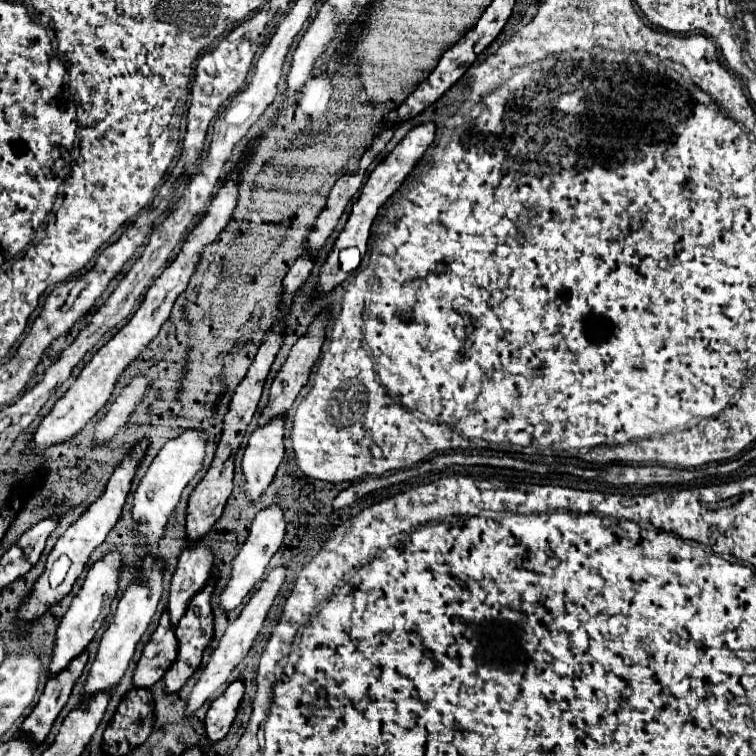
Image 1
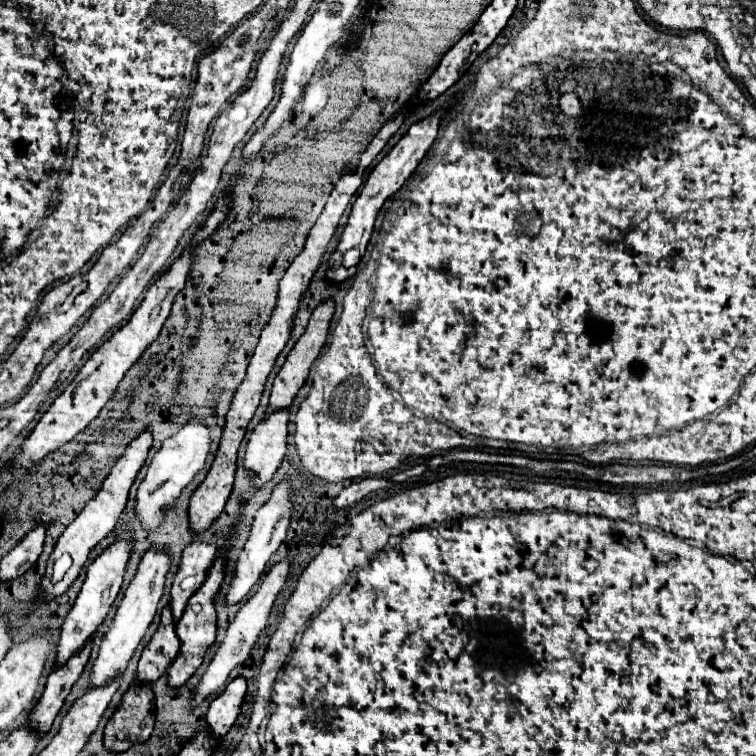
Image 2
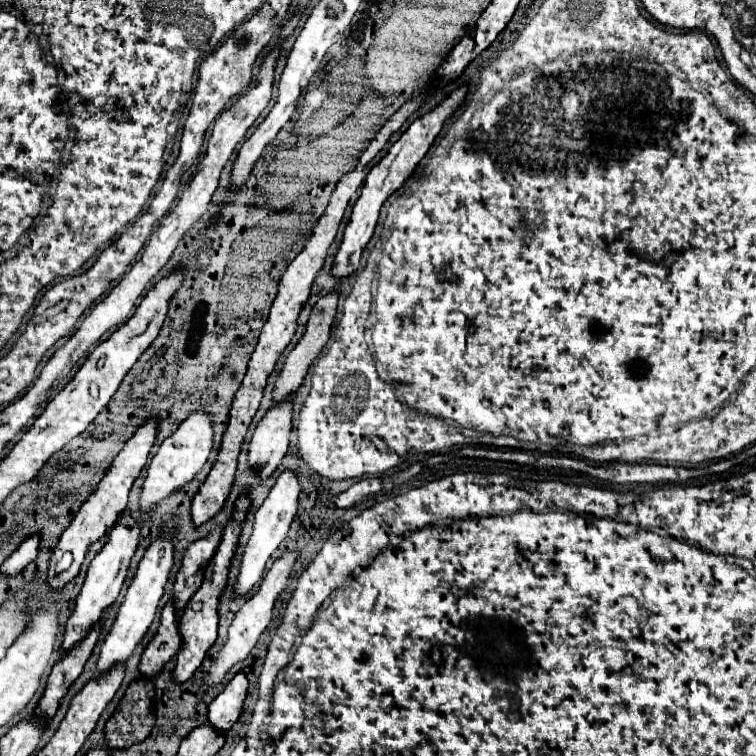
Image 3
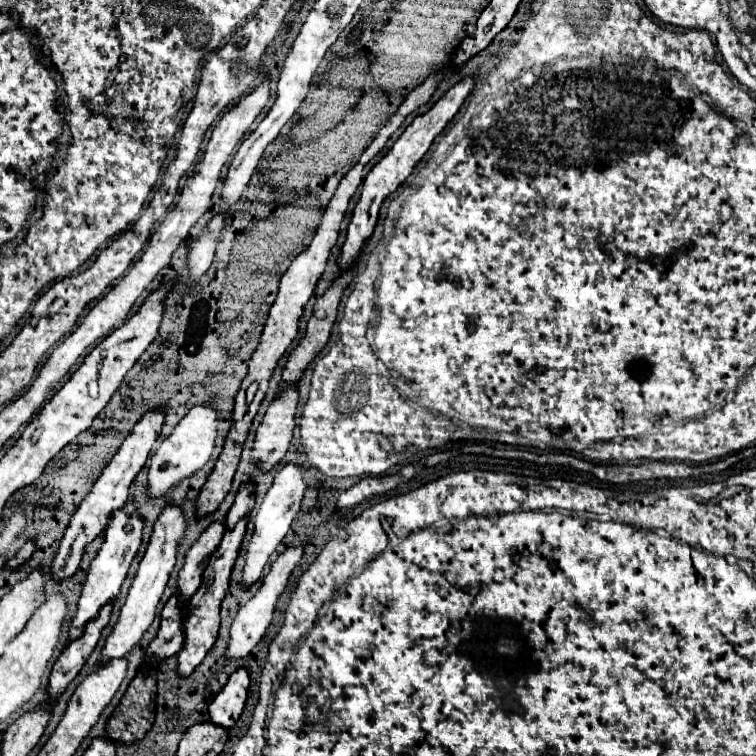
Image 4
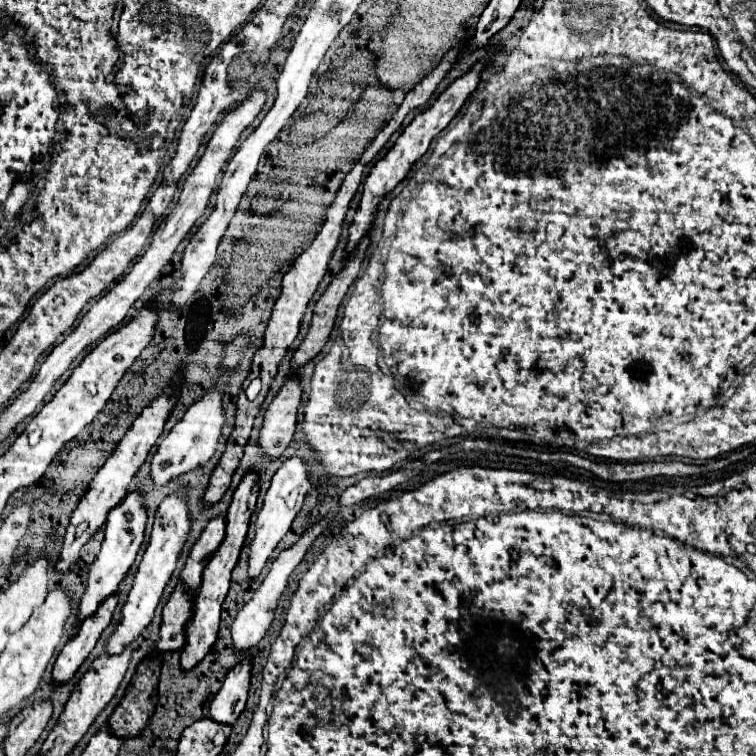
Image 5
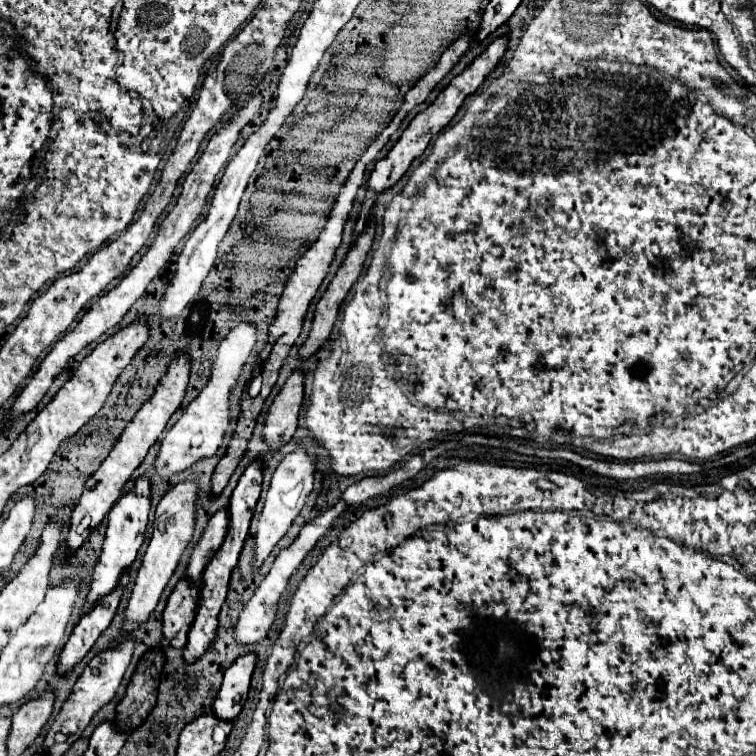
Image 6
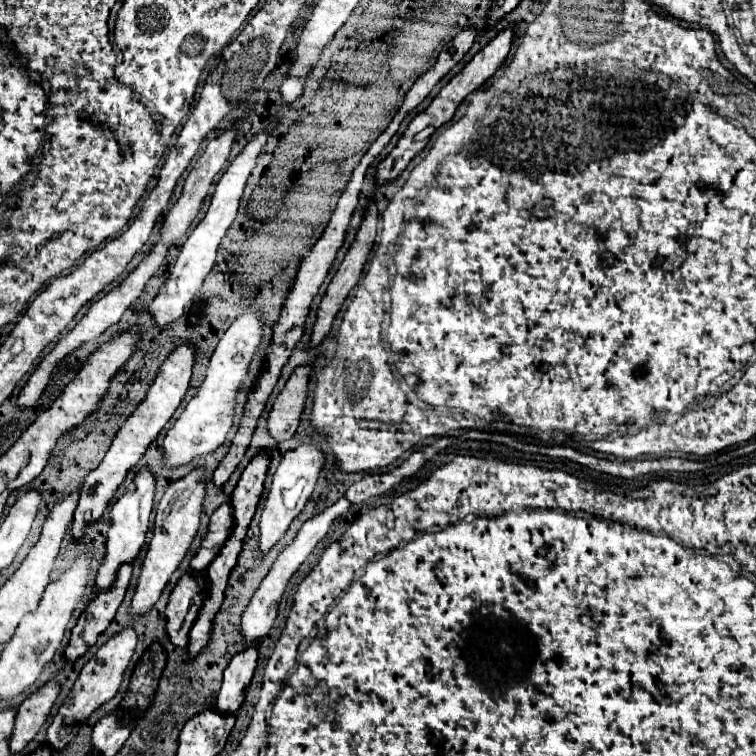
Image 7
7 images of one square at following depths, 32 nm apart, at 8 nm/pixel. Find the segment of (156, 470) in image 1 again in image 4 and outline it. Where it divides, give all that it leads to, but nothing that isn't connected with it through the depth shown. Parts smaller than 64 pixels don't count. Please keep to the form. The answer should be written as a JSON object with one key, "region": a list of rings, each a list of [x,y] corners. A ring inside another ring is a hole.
{"region":[[[204,402],[198,406],[192,406],[190,412],[178,422],[178,426],[172,430],[170,436],[166,436],[160,442],[160,448],[156,454],[150,458],[150,472],[148,472],[148,486],[152,494],[162,494],[170,486],[178,484],[182,478],[194,474],[200,470],[212,456],[214,446],[216,446],[216,436],[218,436],[218,426],[220,426],[220,416],[214,404]]]}

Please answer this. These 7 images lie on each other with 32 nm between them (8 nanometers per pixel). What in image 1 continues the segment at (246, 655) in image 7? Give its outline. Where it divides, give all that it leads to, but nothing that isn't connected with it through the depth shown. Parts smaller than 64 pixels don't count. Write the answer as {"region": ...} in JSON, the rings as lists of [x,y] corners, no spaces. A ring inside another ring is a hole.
{"region":[[[234,680],[226,688],[226,692],[210,704],[206,720],[204,720],[206,722],[206,736],[210,742],[218,742],[228,734],[228,730],[238,714],[238,706],[240,706],[242,698],[244,698],[244,682]]]}

